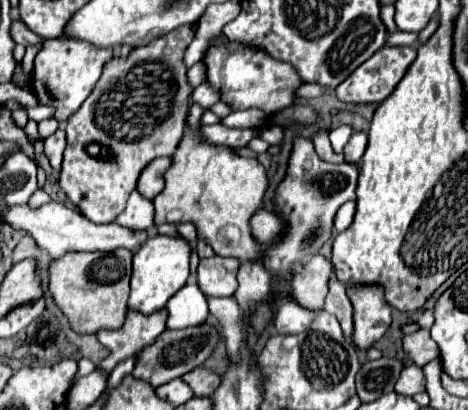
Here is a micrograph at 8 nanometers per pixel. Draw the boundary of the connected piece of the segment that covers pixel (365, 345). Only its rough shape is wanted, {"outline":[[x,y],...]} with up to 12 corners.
{"outline":[[375,285],[347,287],[353,341],[367,351],[391,325],[391,307]]}

